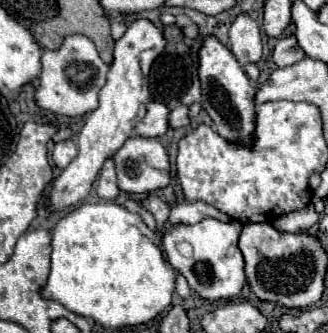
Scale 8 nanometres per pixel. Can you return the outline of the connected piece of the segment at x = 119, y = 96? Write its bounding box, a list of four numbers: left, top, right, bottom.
[51,17,167,209]

